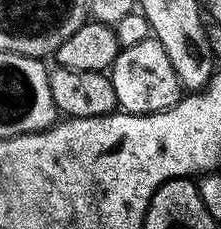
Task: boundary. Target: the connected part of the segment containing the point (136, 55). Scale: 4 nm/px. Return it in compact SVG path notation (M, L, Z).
M155 38L144 40L130 48L122 48L117 53L108 77L115 86L118 109L123 112L134 112L136 116L146 116L152 112L167 110L175 106L183 95L175 66L171 64L167 50Z

